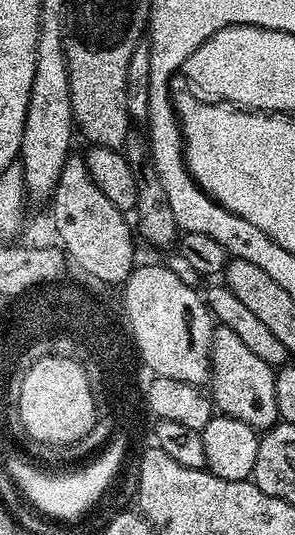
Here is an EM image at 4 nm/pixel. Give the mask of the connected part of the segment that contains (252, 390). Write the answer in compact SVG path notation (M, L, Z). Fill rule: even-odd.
M214 327L209 370L213 384L211 399L220 415L239 418L239 422L247 422L247 426L258 430L268 430L278 423L274 365L258 358L232 330Z

